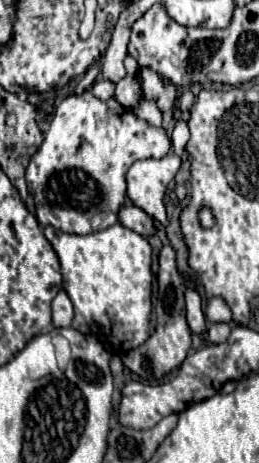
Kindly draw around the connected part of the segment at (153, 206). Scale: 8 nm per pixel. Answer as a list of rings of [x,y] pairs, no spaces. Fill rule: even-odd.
[[[169,154],[165,158],[147,158],[135,162],[127,172],[127,196],[135,206],[145,210],[149,216],[167,224],[165,216],[165,190],[173,180],[181,164],[177,154]]]

